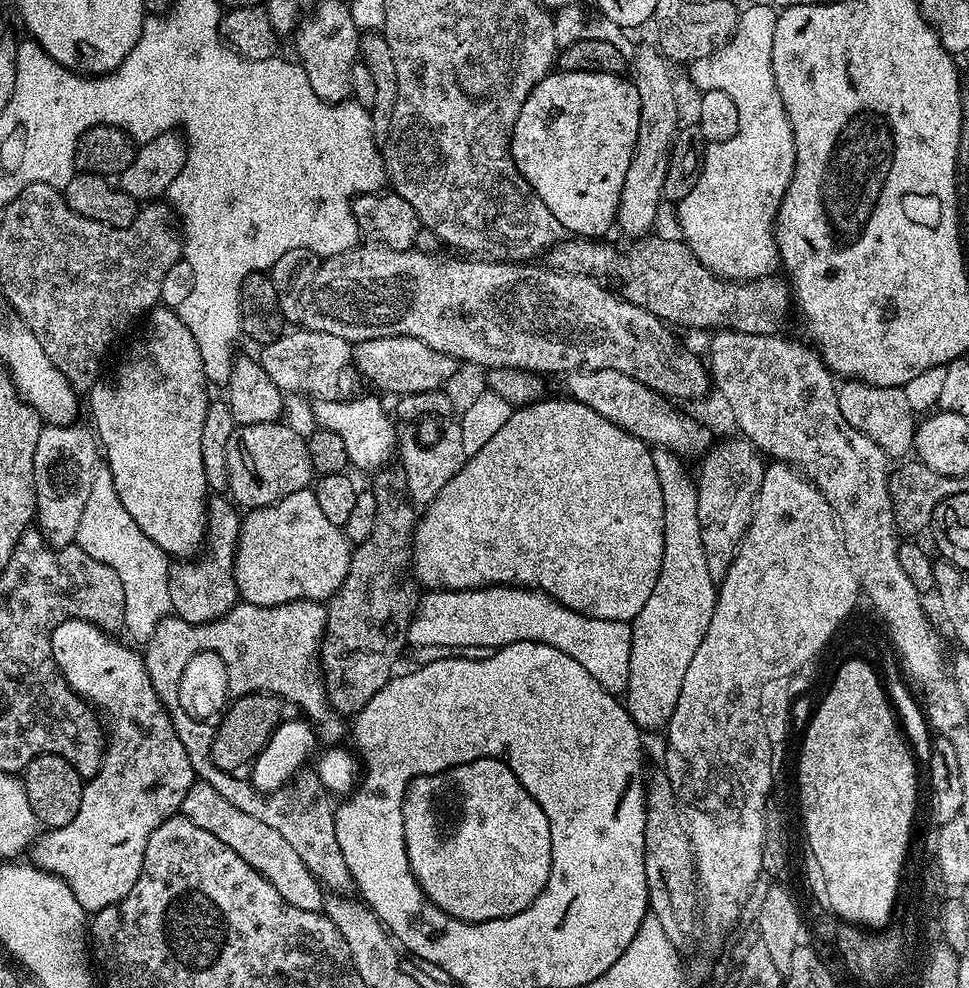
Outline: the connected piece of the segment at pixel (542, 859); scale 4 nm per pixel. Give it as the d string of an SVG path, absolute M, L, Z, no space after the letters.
M478 758L471 760L468 764L458 764L451 769L452 784L460 791L460 796L464 801L460 804L460 812L464 815L464 836L456 836L451 840L450 837L440 837L440 832L436 828L412 828L405 827L404 841L406 842L406 850L408 851L408 861L412 867L412 873L416 881L420 883L420 889L428 895L428 900L434 902L434 906L438 906L438 910L442 910L446 914L450 914L454 918L458 918L462 922L470 922L471 924L481 924L482 922L490 922L491 920L501 920L502 918L510 918L514 914L518 914L522 910L526 910L534 902L534 898L538 898L538 894L542 894L542 890L546 886L546 882L550 878L550 866L552 865L552 847L550 846L550 822L546 818L546 814L542 810L542 806L538 806L538 802L532 795L525 790L510 766L506 766L504 760L498 758Z

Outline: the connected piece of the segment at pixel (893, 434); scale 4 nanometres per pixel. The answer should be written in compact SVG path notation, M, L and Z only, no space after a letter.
M845 379L836 389L836 397L838 410L842 410L842 418L846 418L846 422L850 422L854 430L866 434L866 438L874 441L887 456L904 458L913 451L918 416L913 412L910 402L906 402L903 388L874 386L861 380Z

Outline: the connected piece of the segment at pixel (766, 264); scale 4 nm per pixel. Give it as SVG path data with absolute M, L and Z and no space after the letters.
M768 4L743 9L731 40L714 54L690 64L692 84L699 90L720 88L738 102L743 96L768 96L768 108L745 107L736 133L725 144L705 151L704 169L694 190L678 201L679 235L688 249L714 275L737 282L761 280L777 267L776 215L796 165L790 118L782 106L778 82L774 82L772 51L778 12Z

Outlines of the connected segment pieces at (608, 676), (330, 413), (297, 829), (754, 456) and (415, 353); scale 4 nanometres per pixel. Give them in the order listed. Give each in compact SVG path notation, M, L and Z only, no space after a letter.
M494 584L490 588L467 588L466 590L450 590L449 588L437 588L428 590L419 597L416 613L412 616L412 621L408 627L408 644L416 648L448 648L444 650L468 650L464 648L484 648L480 650L495 650L505 648L507 644L514 642L538 642L546 646L554 646L554 650L562 650L562 654L570 654L574 662L579 662L587 672L594 677L594 682L602 686L602 690L613 694L624 694L627 690L627 682L630 679L630 650L631 650L632 625L627 620L603 620L602 618L590 618L562 606L554 598L550 598L544 592L537 592L534 588L518 588L506 584Z
M364 396L361 398L361 400L356 400L357 398L341 398L339 400L321 400L317 399L315 401L316 405L313 406L312 412L314 415L316 415L316 424L319 425L321 428L325 428L326 430L334 430L334 434L338 434L338 438L342 438L342 442L346 442L346 454L348 455L348 462L349 465L354 469L356 468L372 468L371 470L379 470L385 465L389 463L388 460L391 458L391 456L394 456L394 453L397 451L398 448L398 439L396 440L396 428L394 425L392 425L393 417L390 415L388 417L388 412L386 409L383 408L382 405L379 404L378 401L375 400L372 396Z
M296 788L296 792L284 792L284 796L280 796L280 800L272 800L272 816L284 816L284 824L276 824L274 830L278 830L282 834L282 838L286 838L286 842L290 842L290 846L294 846L298 858L302 858L302 862L306 862L310 874L314 874L329 893L348 894L353 891L352 875L350 870L346 870L346 858L342 858L342 850L338 850L336 841L336 808L332 796L326 800L324 800L324 796L312 796L312 800L308 800L308 796L304 796L304 792L300 792L300 788Z
M735 439L724 440L721 444L719 441L708 449L702 458L704 465L700 468L700 480L695 481L702 547L710 574L716 582L724 579L728 565L740 549L740 540L752 521L766 467L761 453L749 440Z
M406 335L359 341L353 347L353 363L366 379L380 389L394 393L394 396L439 391L460 365L454 357L431 350L424 342Z

